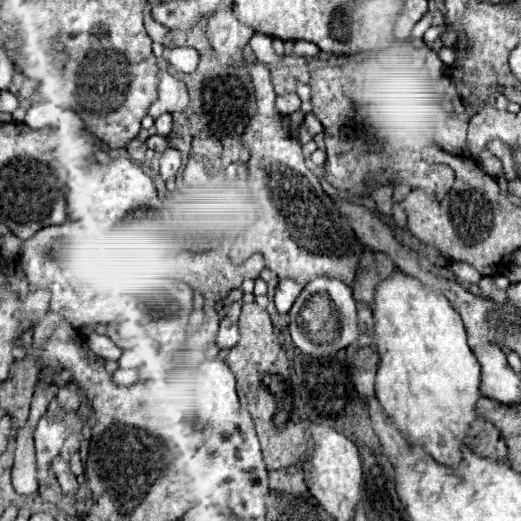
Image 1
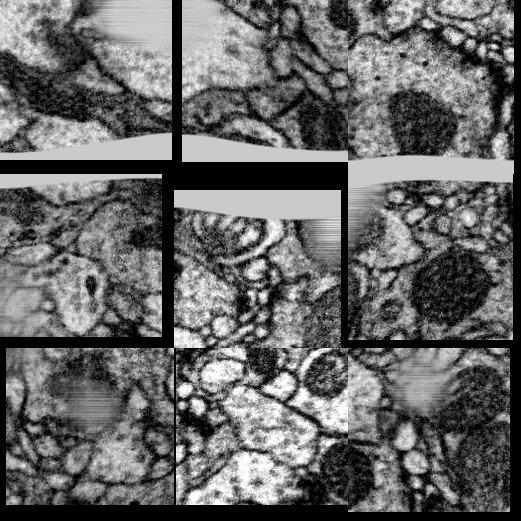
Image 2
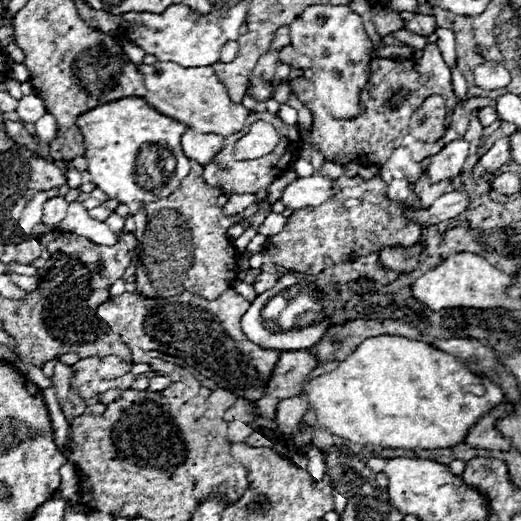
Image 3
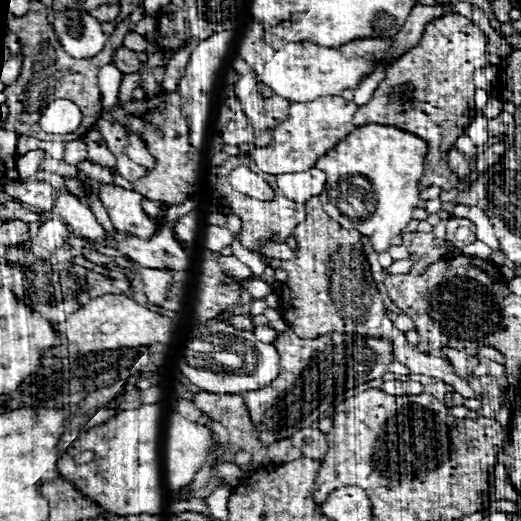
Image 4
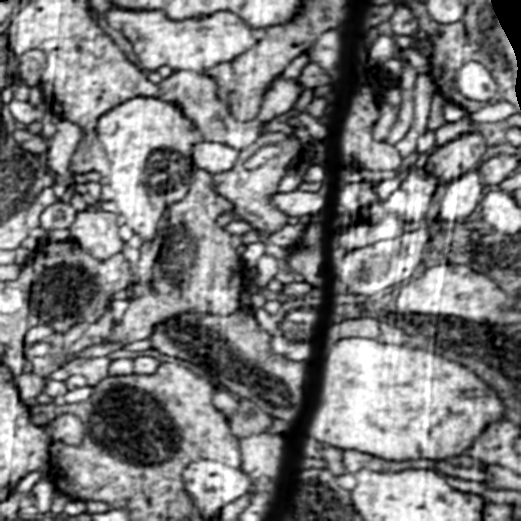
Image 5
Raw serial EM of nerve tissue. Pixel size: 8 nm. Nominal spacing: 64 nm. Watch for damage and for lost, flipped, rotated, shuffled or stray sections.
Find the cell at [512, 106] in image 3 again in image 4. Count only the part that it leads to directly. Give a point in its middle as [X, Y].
[30, 160]

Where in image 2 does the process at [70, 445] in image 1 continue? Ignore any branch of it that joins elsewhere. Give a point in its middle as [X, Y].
[73, 460]

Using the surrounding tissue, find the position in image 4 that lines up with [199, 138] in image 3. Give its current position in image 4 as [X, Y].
[305, 174]

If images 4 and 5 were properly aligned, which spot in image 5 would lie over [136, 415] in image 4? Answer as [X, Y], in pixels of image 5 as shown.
[404, 356]

